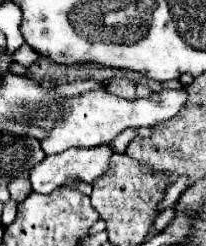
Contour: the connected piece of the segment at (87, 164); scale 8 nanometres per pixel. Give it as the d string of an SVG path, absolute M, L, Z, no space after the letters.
M108 146L100 148L70 148L56 156L46 156L32 172L32 190L38 194L50 194L56 188L74 182L92 182L108 170L108 160L114 152Z

